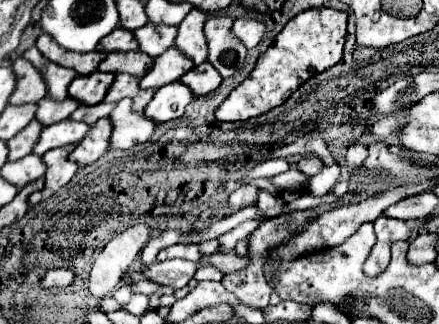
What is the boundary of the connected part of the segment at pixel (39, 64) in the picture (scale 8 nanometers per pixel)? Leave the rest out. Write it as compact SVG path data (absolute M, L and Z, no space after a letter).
M36 47L24 51L22 55L26 61L30 61L44 77L44 83L48 87L48 97L52 101L64 101L68 97L68 85L76 77L74 71L68 71L60 65L54 65L52 61L44 59Z

